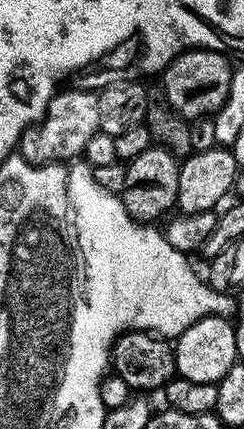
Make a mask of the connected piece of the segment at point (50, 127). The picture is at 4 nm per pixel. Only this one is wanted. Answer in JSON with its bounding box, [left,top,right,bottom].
[19,88,101,165]

